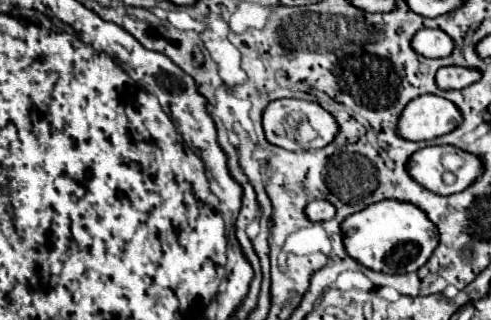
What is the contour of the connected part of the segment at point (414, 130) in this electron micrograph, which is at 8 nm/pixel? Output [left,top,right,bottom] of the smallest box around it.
[397,95,463,141]

